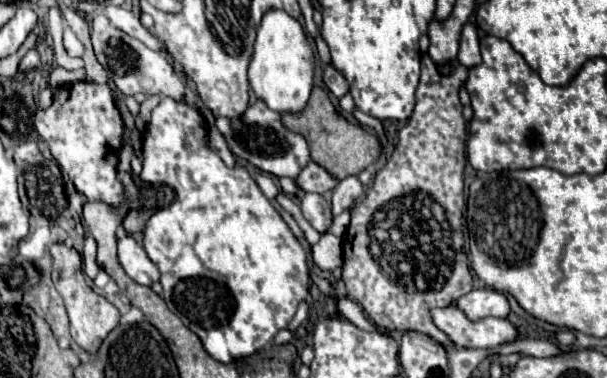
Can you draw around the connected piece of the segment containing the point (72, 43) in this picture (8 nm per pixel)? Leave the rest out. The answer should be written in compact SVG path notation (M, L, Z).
M67 28L67 30L65 30L63 44L67 53L71 54L72 57L83 56L83 44L77 40L77 36L73 34L73 30L71 30L71 28Z

